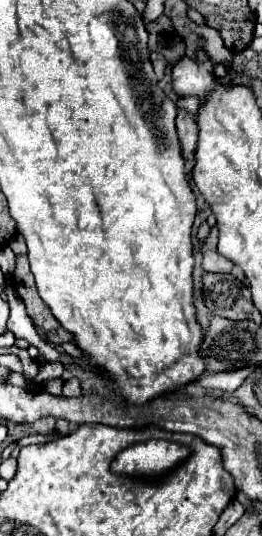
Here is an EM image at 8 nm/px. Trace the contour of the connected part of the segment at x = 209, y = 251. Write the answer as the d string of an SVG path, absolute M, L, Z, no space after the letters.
M214 225L202 245L202 255L204 255L202 267L204 267L204 271L212 271L212 273L230 273L234 263L230 263L226 257L218 255L216 243L218 243L218 227Z

